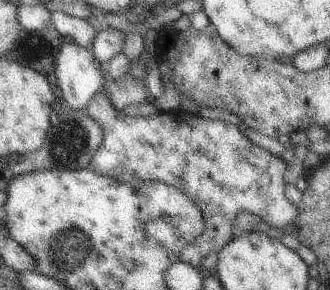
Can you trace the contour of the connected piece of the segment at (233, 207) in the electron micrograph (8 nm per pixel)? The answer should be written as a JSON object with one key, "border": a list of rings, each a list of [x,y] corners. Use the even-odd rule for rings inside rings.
{"border":[[[101,91],[91,98],[85,112],[103,132],[102,143],[91,158],[88,170],[113,179],[160,181],[188,193],[199,206],[204,217],[203,233],[180,255],[182,262],[194,268],[202,269],[202,262],[211,251],[219,253],[227,242],[235,238],[232,229],[241,212],[247,211],[259,216],[269,225],[281,229],[288,229],[290,223],[298,217],[298,206],[291,204],[284,194],[284,174],[288,164],[281,157],[273,156],[271,152],[253,144],[239,132],[235,124],[211,120],[199,114],[186,114],[180,109],[168,113],[159,111],[157,118],[133,118],[117,111]]]}

